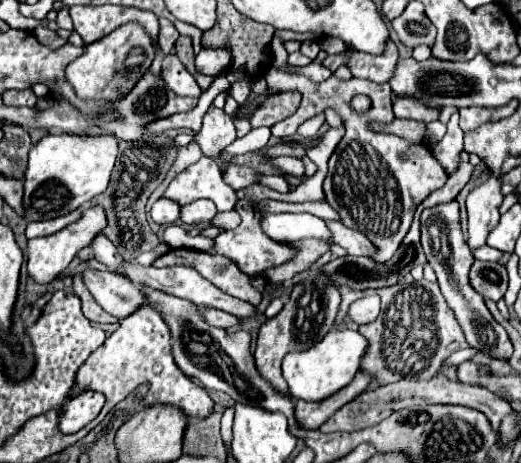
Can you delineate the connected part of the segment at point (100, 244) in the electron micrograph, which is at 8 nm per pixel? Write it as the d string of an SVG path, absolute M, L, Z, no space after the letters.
M98 234L94 240L92 240L92 250L94 250L94 258L102 264L106 264L110 270L116 270L118 264L122 264L122 256L118 254L116 246L104 236L104 234Z

